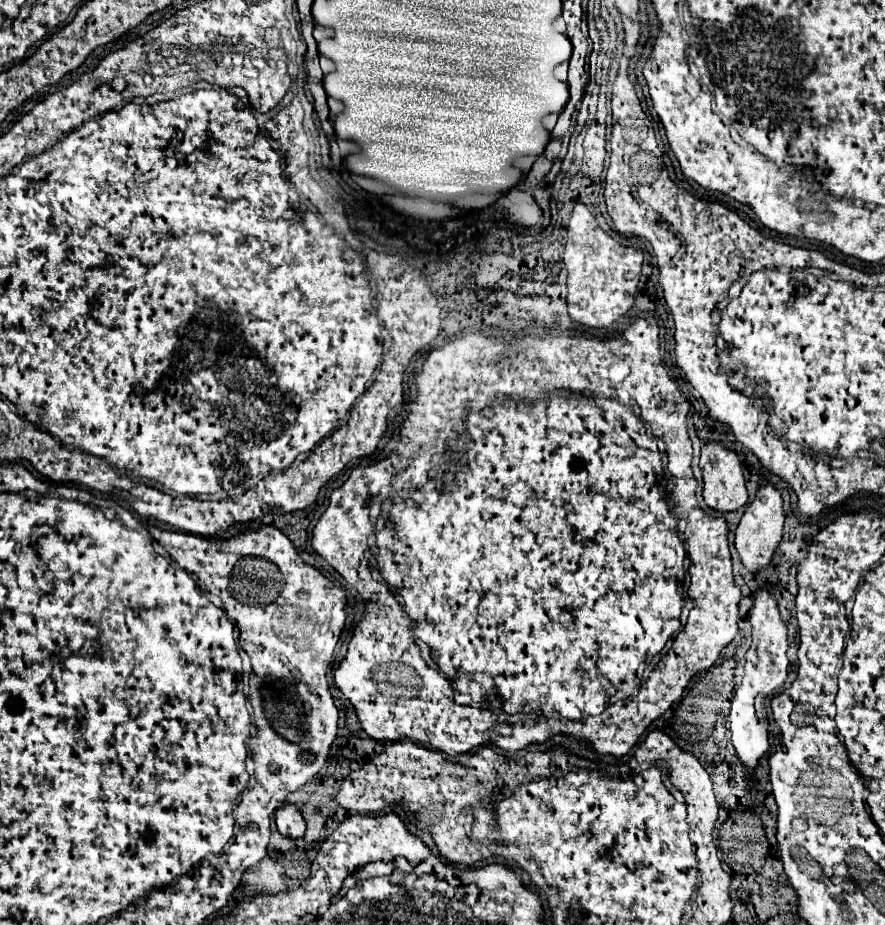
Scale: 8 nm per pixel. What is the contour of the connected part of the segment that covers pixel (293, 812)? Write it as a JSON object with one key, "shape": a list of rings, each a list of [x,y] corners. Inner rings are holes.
{"shape":[[[282,805],[276,811],[276,827],[280,835],[288,839],[300,839],[306,833],[306,823],[296,805]]]}

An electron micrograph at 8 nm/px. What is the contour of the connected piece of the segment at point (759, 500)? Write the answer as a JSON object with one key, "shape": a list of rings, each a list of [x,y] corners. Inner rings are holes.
{"shape":[[[768,483],[762,485],[754,497],[754,501],[748,505],[748,509],[742,515],[742,521],[736,529],[736,551],[744,563],[744,567],[750,573],[758,573],[760,569],[768,567],[772,563],[774,551],[778,549],[782,541],[782,527],[784,527],[784,511],[782,511],[782,497],[780,493]]]}

